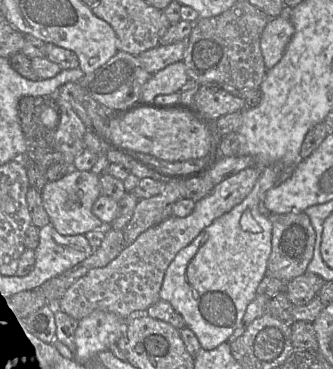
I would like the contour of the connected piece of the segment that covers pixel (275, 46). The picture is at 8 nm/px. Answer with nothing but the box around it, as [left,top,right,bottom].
[260,16,295,70]

